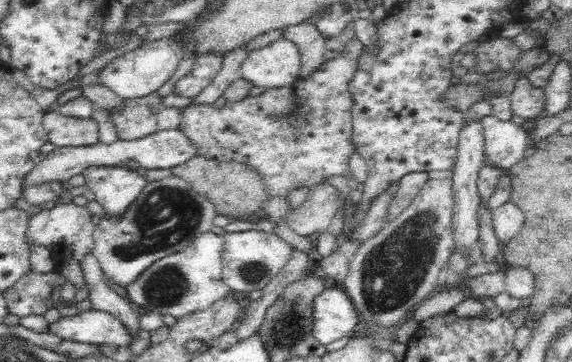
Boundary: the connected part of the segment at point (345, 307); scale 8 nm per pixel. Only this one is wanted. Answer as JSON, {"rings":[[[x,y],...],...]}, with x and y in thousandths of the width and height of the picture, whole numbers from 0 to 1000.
{"rings":[[[573,790],[549,820],[544,923],[565,956],[612,928],[628,890],[624,856],[600,793]]]}

